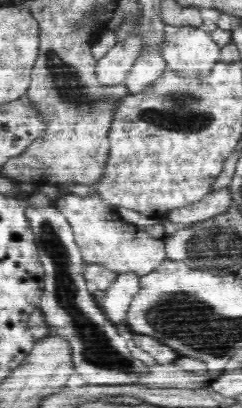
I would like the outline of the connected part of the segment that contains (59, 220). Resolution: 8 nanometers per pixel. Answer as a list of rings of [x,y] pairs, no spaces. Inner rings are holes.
[[[29,207],[25,209],[35,236],[38,256],[44,269],[44,291],[40,310],[45,316],[51,334],[63,337],[71,345],[71,358],[75,371],[92,385],[137,385],[141,375],[149,369],[137,361],[127,348],[127,338],[118,332],[113,323],[87,290],[83,275],[81,250],[75,242],[71,224],[56,208]]]

